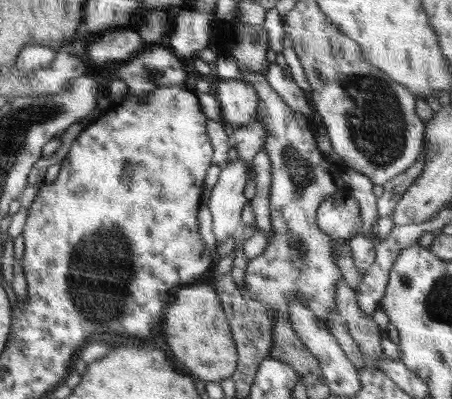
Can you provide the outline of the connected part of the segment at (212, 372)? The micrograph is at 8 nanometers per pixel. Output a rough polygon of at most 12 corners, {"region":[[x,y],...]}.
{"region":[[181,287],[165,335],[191,377],[232,377],[234,329],[213,287]]}

